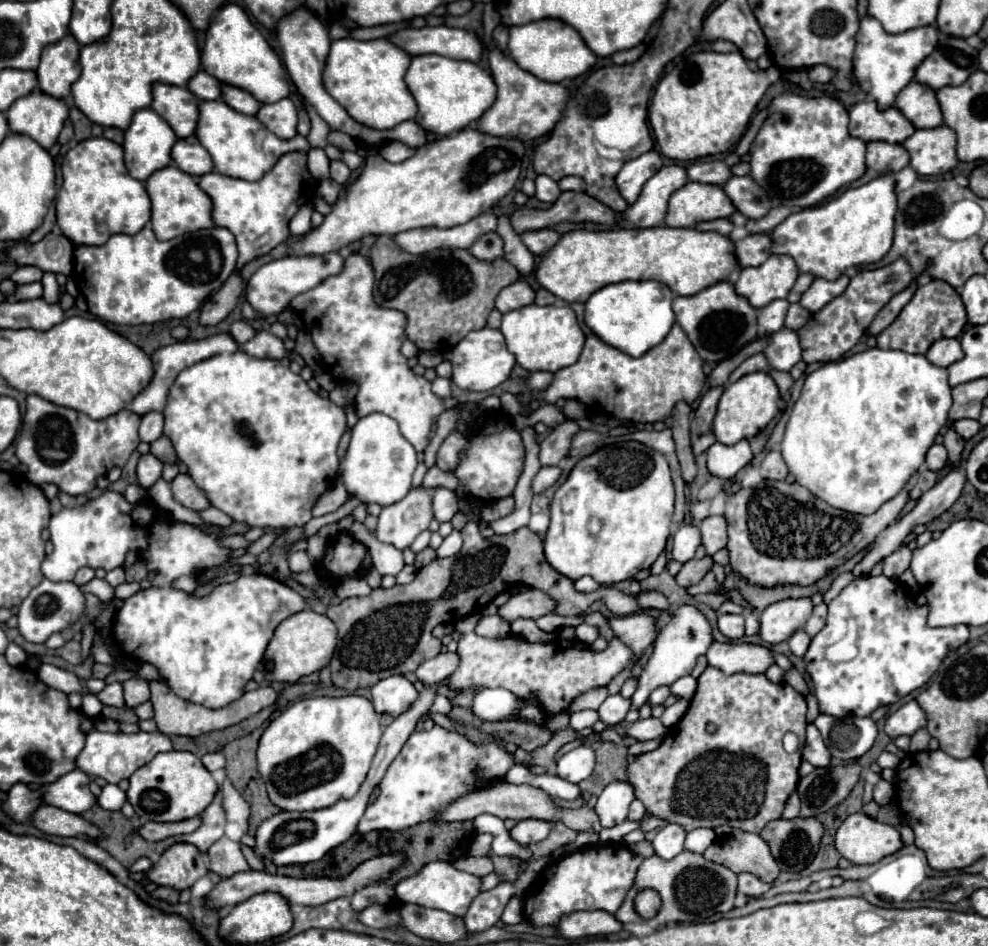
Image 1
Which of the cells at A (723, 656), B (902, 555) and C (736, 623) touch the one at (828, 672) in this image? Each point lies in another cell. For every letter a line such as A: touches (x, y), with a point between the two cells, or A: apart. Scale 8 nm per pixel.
A: apart
B: touches (889, 577)
C: apart

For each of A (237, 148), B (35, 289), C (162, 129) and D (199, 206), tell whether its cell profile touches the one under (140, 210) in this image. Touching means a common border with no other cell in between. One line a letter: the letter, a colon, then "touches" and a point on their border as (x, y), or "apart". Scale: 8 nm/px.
A: apart
B: apart
C: touches (126, 167)
D: touches (150, 201)

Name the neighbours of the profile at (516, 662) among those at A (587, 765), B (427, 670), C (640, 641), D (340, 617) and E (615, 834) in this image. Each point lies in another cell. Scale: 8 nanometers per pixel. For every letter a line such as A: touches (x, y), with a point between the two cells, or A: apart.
A: apart
B: touches (456, 666)
C: touches (627, 645)
D: touches (465, 617)
E: apart

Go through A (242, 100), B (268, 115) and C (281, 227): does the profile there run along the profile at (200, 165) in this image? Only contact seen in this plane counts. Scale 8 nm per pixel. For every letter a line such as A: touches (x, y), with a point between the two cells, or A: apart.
A: apart
B: apart
C: touches (205, 173)

